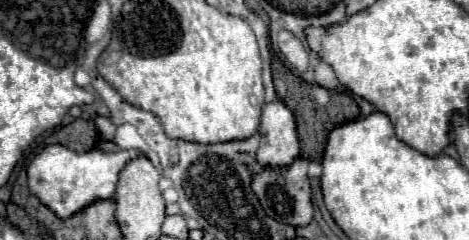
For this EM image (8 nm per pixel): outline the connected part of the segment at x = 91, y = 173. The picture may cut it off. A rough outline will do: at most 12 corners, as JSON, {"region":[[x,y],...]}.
{"region":[[45,146],[30,191],[59,218],[113,198],[141,150]]}

